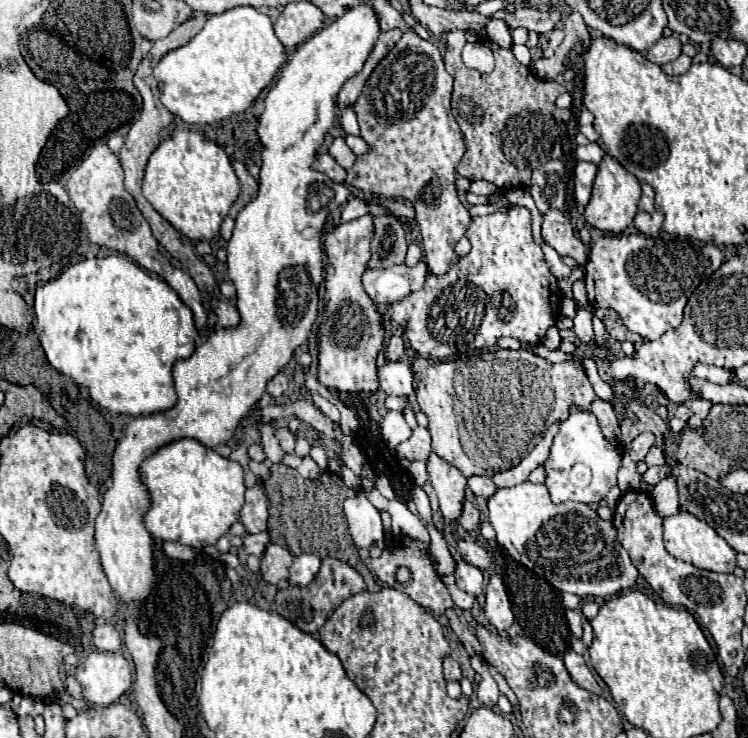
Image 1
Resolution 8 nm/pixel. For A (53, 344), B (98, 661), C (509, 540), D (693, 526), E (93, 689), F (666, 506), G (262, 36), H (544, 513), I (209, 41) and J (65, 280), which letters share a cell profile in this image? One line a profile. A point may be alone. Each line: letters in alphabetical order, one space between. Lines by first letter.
A J
B E
C H
D
F
G I

